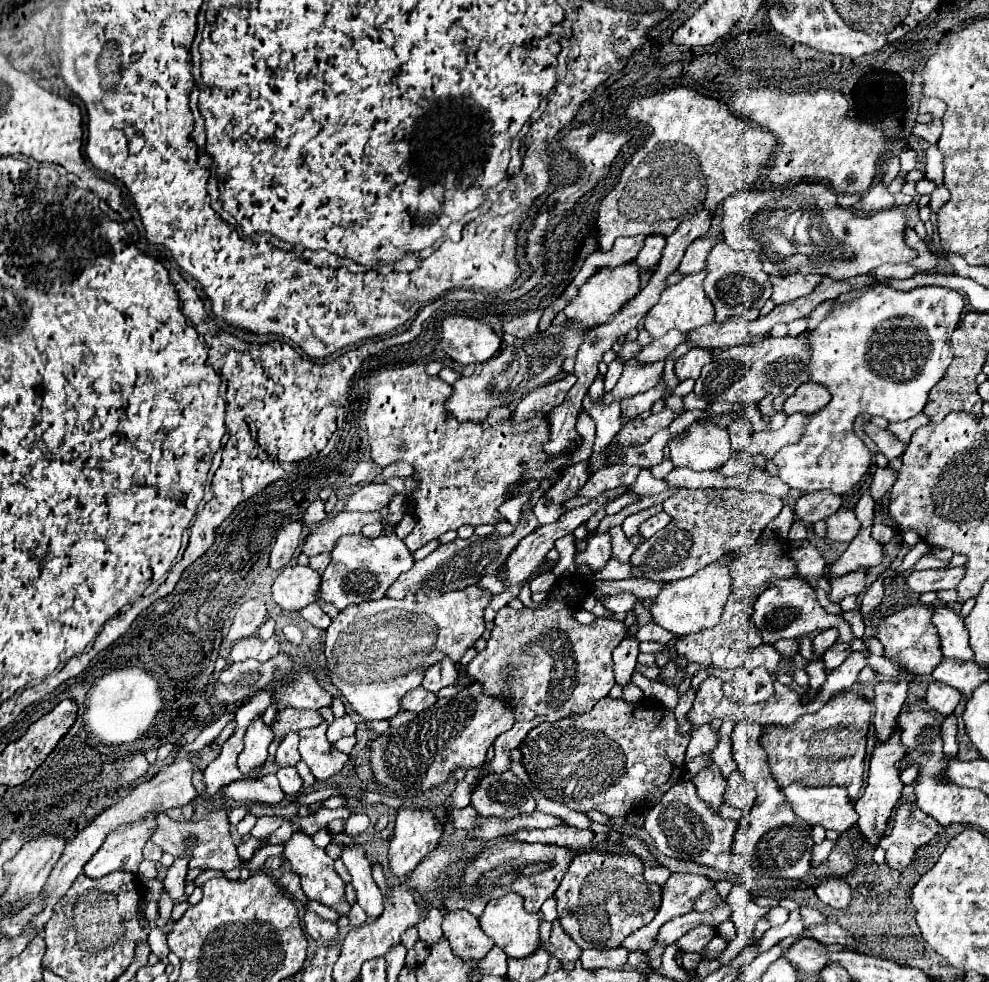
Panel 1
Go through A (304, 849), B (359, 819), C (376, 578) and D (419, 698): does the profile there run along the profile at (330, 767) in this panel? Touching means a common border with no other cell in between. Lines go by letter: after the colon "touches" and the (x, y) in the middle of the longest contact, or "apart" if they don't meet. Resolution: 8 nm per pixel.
A: apart
B: apart
C: apart
D: apart

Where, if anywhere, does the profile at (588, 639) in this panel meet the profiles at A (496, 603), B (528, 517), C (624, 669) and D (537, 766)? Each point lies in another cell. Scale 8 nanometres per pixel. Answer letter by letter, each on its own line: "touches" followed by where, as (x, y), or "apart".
A: touches (497, 611)
B: apart
C: touches (612, 659)
D: touches (563, 719)

